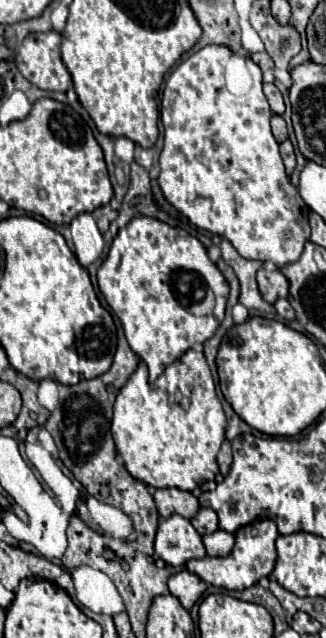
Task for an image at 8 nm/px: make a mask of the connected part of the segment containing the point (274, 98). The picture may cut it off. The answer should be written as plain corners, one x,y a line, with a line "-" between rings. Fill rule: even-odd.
265,84
263,90
265,90
265,96
267,96
267,100
269,100
271,110
273,110
275,114
283,114
283,112
285,112
285,102
283,102
283,96
281,96
281,92
277,90
277,86
275,86
275,84

